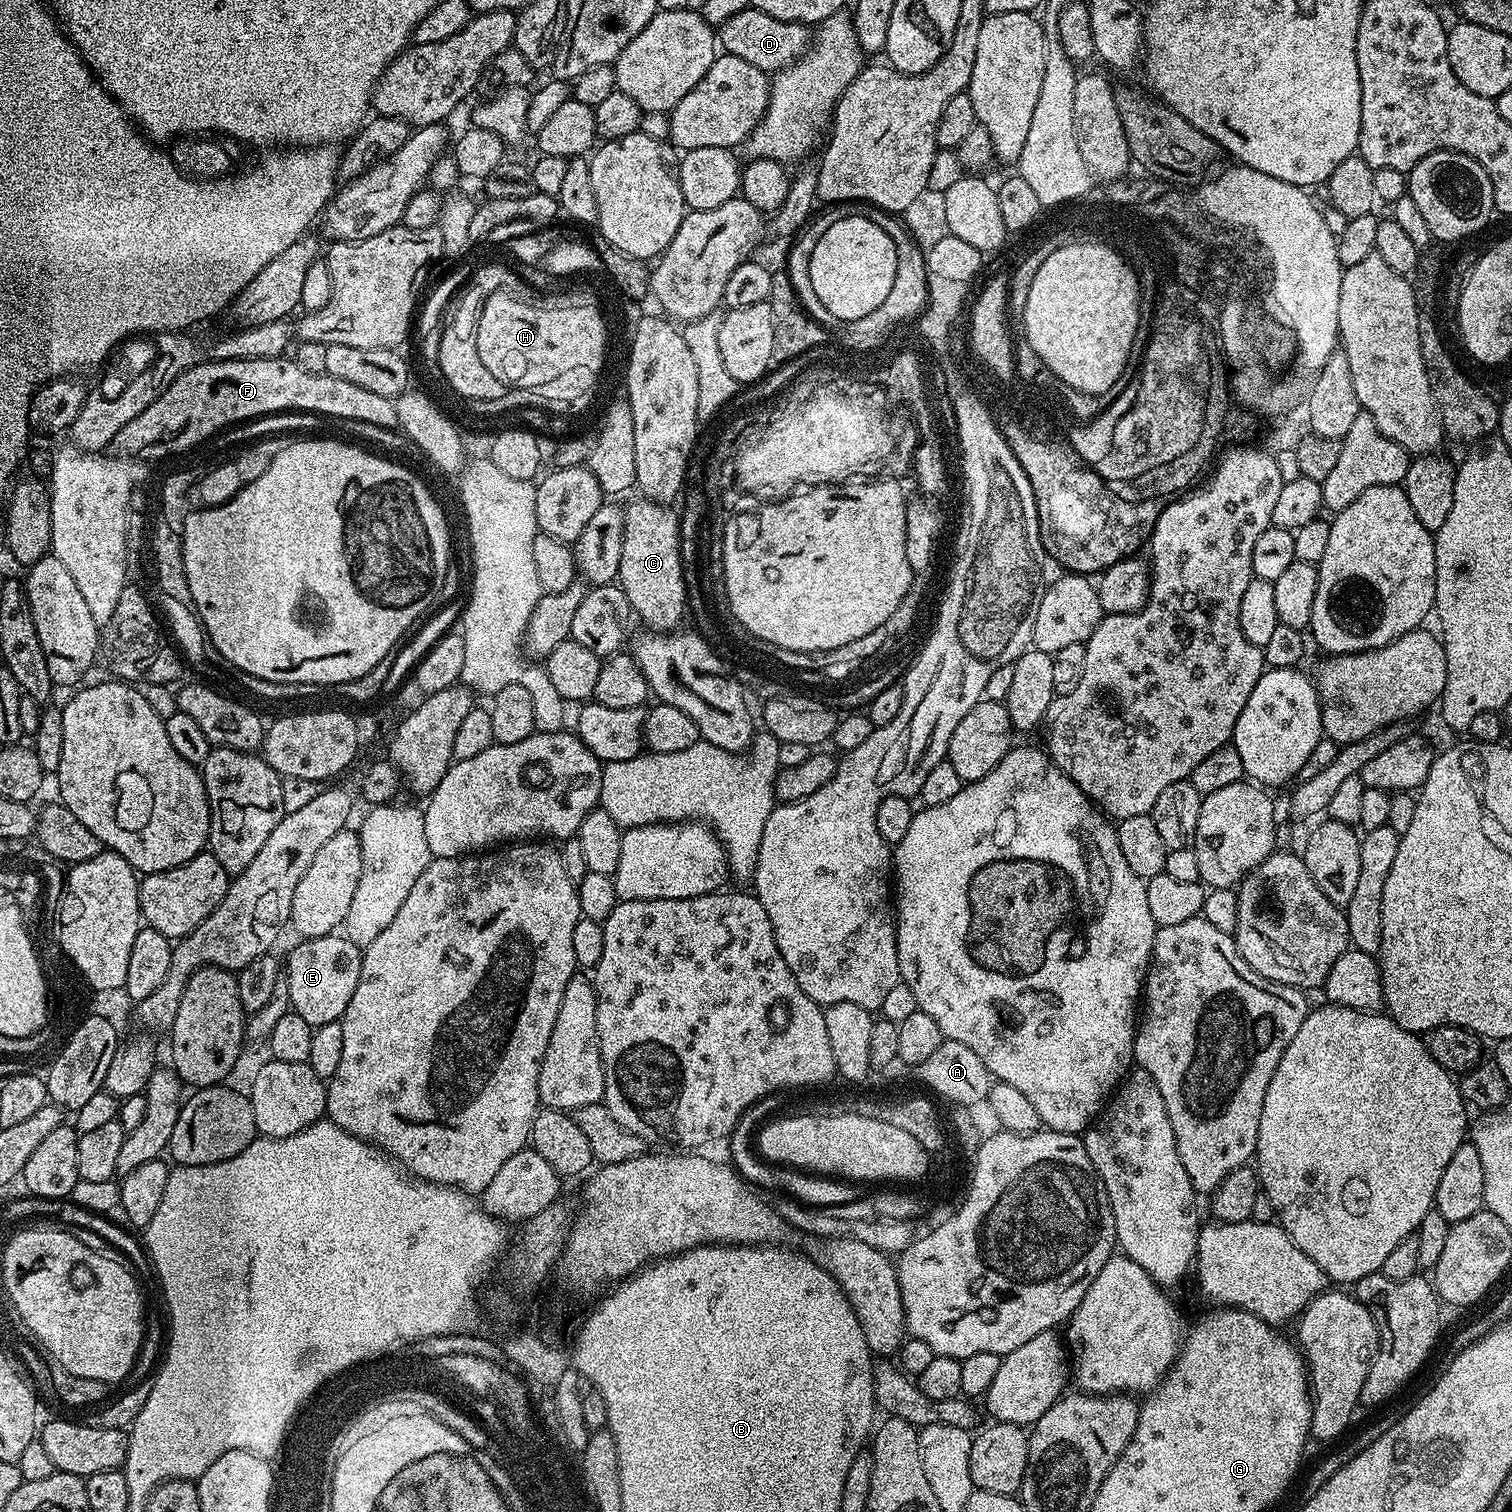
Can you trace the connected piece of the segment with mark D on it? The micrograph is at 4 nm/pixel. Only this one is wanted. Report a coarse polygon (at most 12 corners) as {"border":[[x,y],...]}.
{"border":[[749,6],[719,27],[727,55],[774,74],[812,44],[807,25]]}

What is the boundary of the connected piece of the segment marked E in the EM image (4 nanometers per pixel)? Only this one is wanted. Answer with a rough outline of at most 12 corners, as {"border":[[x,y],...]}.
{"border":[[304,938],[286,960],[291,1011],[337,1023],[358,986],[361,945]]}

